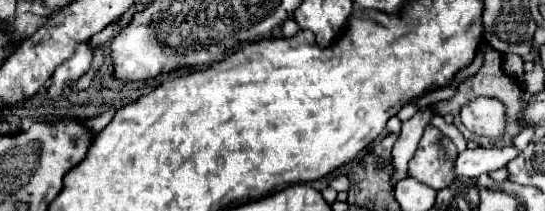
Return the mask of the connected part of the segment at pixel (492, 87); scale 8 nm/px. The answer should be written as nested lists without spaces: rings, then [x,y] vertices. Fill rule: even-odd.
[[[480,43],[480,51],[484,51],[484,63],[482,63],[480,71],[478,71],[476,75],[464,79],[464,81],[458,85],[458,89],[456,89],[456,93],[454,93],[452,99],[448,99],[448,101],[438,101],[438,103],[434,103],[432,107],[434,107],[434,111],[436,111],[438,115],[452,113],[452,115],[454,115],[454,125],[456,125],[456,127],[462,131],[462,135],[470,141],[472,135],[470,135],[470,131],[464,129],[464,125],[460,123],[458,109],[460,109],[464,103],[468,103],[468,101],[472,101],[472,99],[476,99],[476,97],[480,97],[480,95],[484,95],[484,97],[496,97],[496,99],[500,99],[500,101],[506,105],[506,109],[508,109],[508,131],[506,131],[506,137],[494,143],[491,143],[489,140],[486,141],[485,138],[483,138],[483,141],[480,141],[479,145],[483,148],[489,148],[492,146],[512,146],[510,141],[512,141],[512,139],[524,129],[524,119],[522,119],[522,111],[526,109],[526,101],[522,101],[524,91],[522,91],[522,87],[516,83],[516,79],[512,79],[510,75],[506,75],[506,73],[502,71],[502,55],[500,55],[498,51],[494,51],[492,47],[488,47],[486,43]]]

